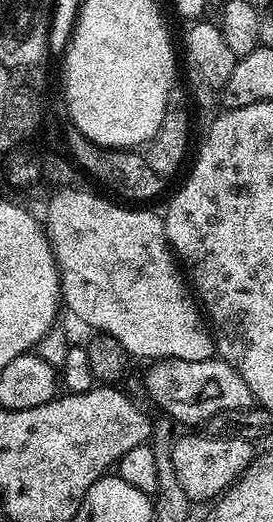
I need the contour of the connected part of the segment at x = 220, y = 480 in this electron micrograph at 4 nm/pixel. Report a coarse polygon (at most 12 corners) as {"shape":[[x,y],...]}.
{"shape":[[189,435],[173,475],[190,501],[216,500],[255,458],[245,437]]}

